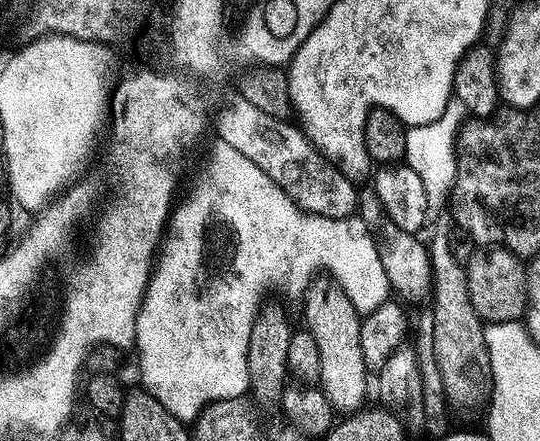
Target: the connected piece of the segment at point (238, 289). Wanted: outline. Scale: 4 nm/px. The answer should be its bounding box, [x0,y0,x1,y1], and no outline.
[134,144,340,424]

